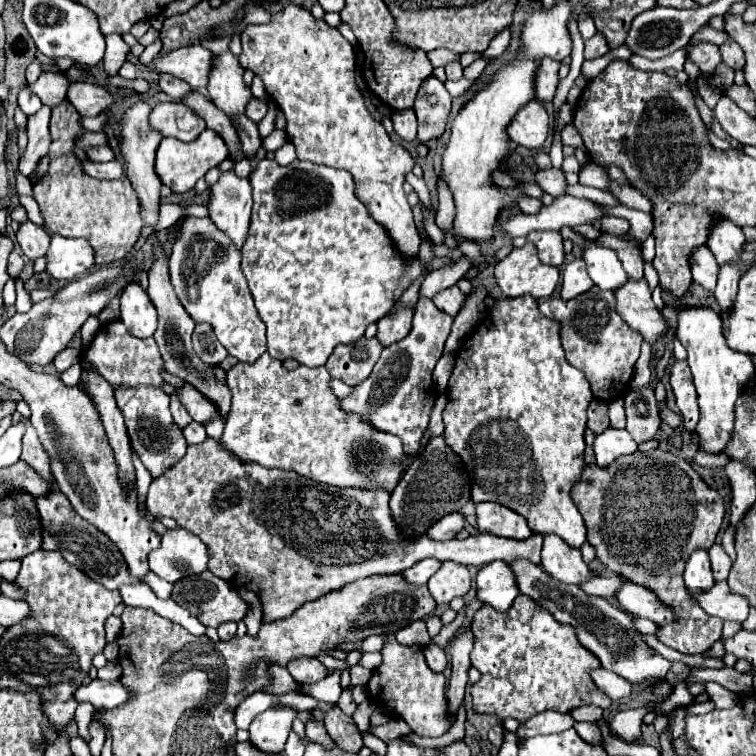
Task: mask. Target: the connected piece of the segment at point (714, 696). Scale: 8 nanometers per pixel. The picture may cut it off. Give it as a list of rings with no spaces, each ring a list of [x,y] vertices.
[[[715,682],[705,684],[706,693],[714,703],[716,709],[730,709],[737,704],[736,696]]]

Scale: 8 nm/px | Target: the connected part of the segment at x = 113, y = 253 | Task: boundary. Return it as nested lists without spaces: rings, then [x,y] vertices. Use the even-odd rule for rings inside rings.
[[[63,99],[51,113],[51,147],[49,147],[49,169],[33,187],[35,201],[41,207],[47,227],[61,237],[85,237],[95,249],[97,265],[113,263],[123,259],[135,245],[143,219],[139,217],[139,199],[126,176],[113,180],[93,179],[83,173],[83,163],[75,155],[73,147],[77,137],[83,135],[81,115]]]

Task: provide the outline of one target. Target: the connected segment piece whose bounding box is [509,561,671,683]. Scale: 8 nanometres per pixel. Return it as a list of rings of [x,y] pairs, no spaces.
[[[513,561],[509,565],[517,575],[519,591],[543,605],[559,623],[573,625],[581,645],[599,657],[603,669],[617,673],[629,683],[663,679],[667,675],[671,663],[643,641],[643,635],[635,629],[633,619],[623,609],[611,605],[603,597],[585,595],[577,585],[567,585],[549,577],[539,565],[533,565],[531,561]]]

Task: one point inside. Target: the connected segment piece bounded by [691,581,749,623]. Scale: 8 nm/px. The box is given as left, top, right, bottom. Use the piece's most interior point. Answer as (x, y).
(719, 601)

